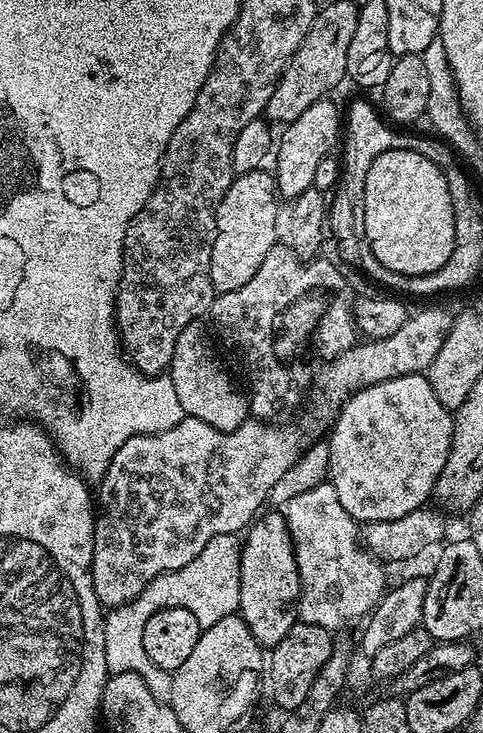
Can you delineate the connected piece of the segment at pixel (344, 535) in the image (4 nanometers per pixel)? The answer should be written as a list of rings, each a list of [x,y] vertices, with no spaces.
[[[330,482],[313,486],[310,490],[290,498],[282,508],[290,538],[294,546],[294,554],[298,562],[300,575],[300,599],[298,601],[298,616],[303,623],[322,626],[329,630],[337,630],[347,620],[367,617],[372,609],[380,603],[390,581],[384,573],[385,565],[371,556],[358,539],[358,522],[346,510],[342,510],[342,502],[338,502],[338,493]]]

